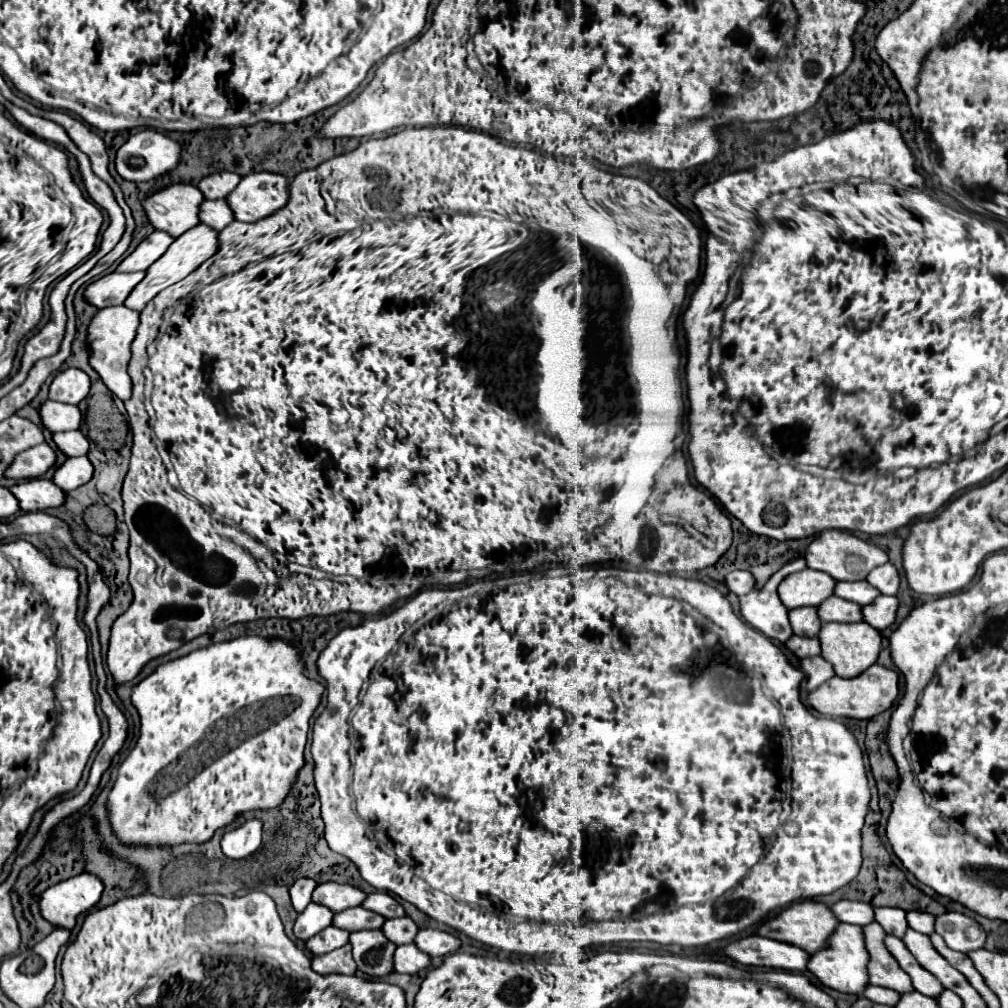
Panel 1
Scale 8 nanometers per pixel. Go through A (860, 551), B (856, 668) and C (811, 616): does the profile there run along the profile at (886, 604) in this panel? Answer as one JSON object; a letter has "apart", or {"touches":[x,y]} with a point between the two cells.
{"A":"apart","B":{"touches":[871,625]},"C":"apart"}

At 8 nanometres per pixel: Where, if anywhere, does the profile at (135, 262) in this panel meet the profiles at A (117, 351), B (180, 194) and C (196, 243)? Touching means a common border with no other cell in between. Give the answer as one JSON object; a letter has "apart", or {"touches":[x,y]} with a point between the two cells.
{"A":"apart","B":{"touches":[166,232]},"C":{"touches":[160,256]}}

